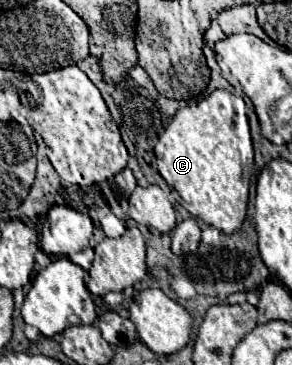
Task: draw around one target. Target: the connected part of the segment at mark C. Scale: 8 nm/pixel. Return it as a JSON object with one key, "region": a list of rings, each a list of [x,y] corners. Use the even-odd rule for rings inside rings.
{"region":[[[217,89],[203,99],[193,99],[181,107],[155,145],[157,171],[185,201],[185,209],[231,235],[243,225],[249,196],[249,177],[253,163],[248,108],[243,97]]]}

